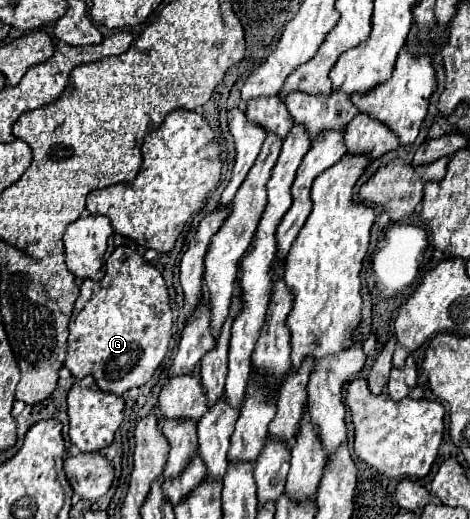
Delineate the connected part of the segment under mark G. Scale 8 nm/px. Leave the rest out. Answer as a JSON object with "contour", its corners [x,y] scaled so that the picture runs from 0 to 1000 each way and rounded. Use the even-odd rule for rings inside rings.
{"contour":[[[253,474],[228,501],[223,532],[211,543],[181,539],[172,547],[172,563],[147,620],[138,705],[164,732],[181,724],[198,724],[219,755],[240,755],[257,763],[274,748],[304,744],[338,709],[338,701],[347,697],[360,674],[364,628],[368,628],[368,609],[364,609],[360,563],[343,524],[326,516],[317,505],[309,505],[309,497],[287,478]]]}

